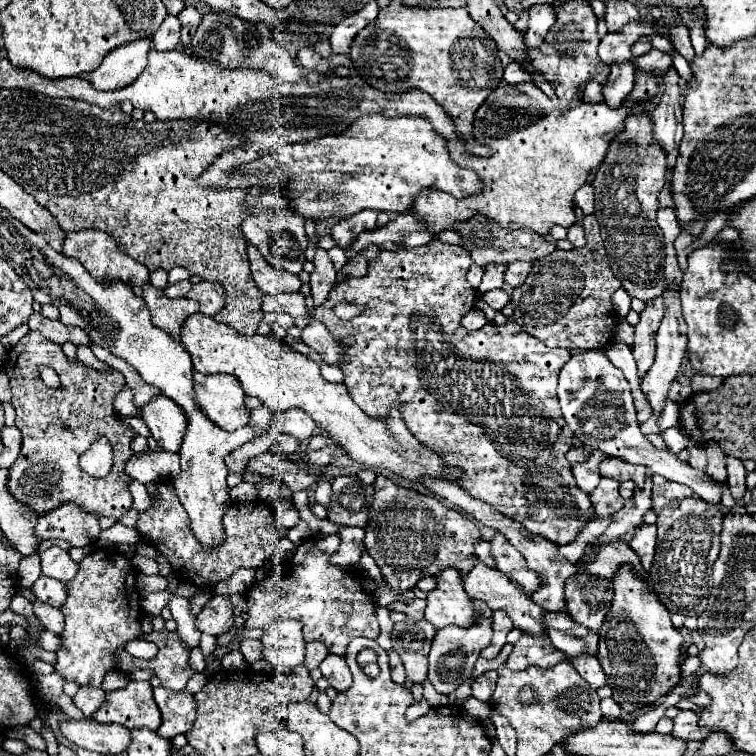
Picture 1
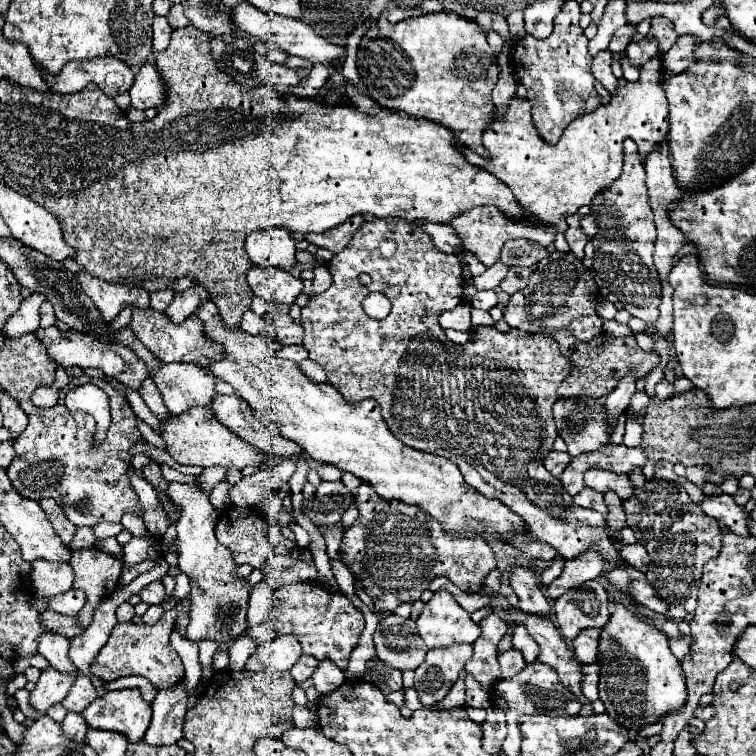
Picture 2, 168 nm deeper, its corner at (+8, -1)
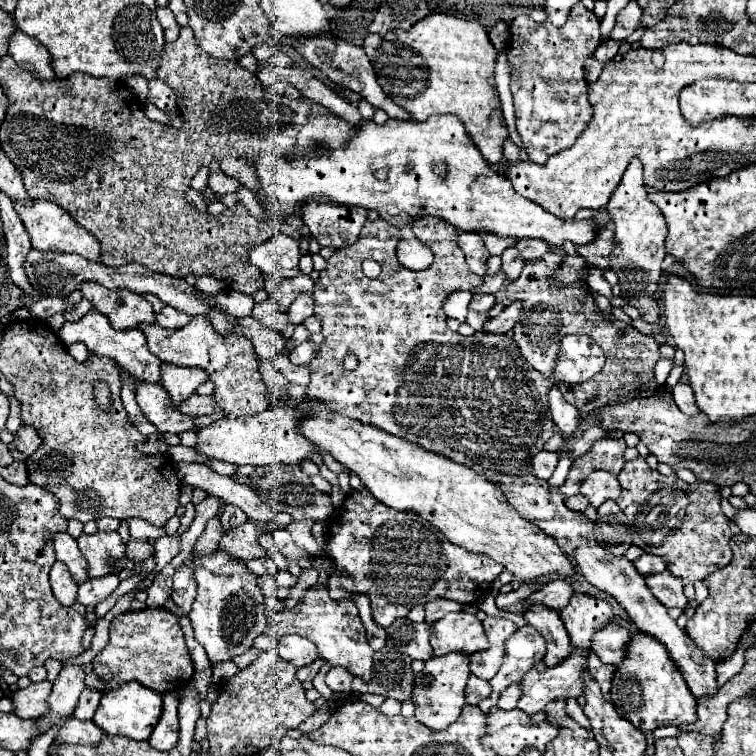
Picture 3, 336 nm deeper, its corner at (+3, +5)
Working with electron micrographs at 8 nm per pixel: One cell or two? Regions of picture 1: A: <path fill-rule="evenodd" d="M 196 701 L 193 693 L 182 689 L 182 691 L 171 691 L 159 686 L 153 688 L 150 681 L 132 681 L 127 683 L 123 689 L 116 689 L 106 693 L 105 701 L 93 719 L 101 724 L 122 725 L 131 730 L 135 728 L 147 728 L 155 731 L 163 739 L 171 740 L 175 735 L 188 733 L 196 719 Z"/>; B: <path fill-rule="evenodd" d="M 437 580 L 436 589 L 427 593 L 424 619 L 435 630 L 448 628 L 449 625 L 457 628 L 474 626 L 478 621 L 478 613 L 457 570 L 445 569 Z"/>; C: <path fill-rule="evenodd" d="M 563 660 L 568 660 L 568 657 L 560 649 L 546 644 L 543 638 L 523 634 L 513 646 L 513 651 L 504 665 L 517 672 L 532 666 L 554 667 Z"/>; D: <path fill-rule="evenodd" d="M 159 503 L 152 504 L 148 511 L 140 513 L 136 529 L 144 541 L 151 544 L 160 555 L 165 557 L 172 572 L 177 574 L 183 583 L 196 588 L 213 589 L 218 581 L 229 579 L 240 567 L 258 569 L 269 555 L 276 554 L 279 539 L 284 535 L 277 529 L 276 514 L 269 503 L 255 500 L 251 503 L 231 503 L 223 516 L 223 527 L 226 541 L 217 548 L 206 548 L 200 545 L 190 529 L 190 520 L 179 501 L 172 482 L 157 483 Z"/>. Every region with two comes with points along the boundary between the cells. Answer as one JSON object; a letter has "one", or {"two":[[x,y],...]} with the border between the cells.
{"A":{"two":[[154,688],[152,690],[152,698],[158,706],[161,717],[161,722],[156,732]]},"B":"one","C":"one","D":"one"}

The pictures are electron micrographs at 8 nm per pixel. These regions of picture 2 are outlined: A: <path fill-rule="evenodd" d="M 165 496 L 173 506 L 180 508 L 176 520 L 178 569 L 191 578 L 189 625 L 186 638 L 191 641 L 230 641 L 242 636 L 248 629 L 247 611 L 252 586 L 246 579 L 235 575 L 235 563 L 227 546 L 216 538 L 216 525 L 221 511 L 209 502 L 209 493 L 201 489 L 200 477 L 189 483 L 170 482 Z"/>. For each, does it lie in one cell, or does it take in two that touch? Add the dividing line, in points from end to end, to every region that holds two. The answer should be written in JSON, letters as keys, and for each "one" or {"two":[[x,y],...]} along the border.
{"A":"one"}

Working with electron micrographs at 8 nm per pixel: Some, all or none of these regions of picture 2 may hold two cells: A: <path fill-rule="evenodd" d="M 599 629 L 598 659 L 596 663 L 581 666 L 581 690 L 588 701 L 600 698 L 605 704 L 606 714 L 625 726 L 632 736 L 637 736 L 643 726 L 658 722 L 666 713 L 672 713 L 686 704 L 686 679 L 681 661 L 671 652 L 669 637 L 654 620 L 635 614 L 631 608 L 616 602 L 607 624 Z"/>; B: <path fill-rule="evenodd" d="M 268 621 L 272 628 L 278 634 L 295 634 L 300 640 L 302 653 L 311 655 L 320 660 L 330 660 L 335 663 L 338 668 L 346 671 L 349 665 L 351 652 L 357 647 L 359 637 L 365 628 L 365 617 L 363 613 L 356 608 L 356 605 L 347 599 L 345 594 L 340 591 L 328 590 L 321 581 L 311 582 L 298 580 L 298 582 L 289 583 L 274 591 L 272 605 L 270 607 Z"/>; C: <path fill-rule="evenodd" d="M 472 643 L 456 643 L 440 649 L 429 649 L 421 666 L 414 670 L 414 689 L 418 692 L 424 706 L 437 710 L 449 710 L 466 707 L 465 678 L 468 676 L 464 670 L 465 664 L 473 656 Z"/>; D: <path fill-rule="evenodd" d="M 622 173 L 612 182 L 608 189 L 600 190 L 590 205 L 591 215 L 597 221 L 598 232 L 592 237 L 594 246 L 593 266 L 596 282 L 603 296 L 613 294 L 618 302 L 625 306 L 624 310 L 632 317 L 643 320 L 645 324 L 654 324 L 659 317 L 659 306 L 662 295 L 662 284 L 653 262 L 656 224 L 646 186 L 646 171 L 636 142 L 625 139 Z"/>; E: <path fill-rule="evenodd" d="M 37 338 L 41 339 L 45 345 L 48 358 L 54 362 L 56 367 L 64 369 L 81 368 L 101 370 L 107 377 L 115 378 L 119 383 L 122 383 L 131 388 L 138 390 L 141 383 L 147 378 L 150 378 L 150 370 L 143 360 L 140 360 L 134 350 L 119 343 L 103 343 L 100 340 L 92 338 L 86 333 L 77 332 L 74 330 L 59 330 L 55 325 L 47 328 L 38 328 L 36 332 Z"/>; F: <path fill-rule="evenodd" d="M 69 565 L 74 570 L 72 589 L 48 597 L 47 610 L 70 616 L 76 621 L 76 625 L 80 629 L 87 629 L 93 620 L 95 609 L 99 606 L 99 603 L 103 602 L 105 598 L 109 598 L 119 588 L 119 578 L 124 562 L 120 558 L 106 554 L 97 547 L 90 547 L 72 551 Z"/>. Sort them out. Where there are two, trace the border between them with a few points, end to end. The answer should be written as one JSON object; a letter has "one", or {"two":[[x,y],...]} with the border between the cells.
{"A":{"two":[[595,663],[599,666],[598,697]]},"B":"one","C":{"two":[[463,668],[447,693],[433,707]]},"D":"one","E":"one","F":{"two":[[72,589],[80,589],[85,596],[84,604],[72,617]]}}

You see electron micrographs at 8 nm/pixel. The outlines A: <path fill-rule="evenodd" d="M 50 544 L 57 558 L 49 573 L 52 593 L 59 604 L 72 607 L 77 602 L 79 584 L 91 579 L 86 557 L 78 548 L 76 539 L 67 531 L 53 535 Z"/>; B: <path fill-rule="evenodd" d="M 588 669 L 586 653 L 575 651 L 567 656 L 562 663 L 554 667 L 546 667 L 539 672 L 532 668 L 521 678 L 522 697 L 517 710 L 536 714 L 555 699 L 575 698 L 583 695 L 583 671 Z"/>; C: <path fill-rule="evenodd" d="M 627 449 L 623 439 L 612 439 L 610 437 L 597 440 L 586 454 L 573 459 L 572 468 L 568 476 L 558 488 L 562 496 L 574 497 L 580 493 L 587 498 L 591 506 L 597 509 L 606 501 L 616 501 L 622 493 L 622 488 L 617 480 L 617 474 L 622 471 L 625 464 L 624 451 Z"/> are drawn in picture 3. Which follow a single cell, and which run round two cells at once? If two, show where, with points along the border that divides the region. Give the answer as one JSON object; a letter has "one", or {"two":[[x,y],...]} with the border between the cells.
{"A":{"two":[[57,561],[59,560],[63,563],[69,574],[78,584]]},"B":"one","C":{"two":[[616,475],[604,469],[592,471],[580,484],[580,492]]}}

